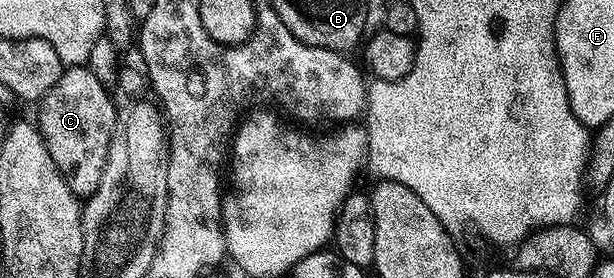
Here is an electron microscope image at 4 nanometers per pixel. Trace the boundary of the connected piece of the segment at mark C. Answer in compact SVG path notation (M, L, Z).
M89 65L63 69L60 80L40 99L36 125L44 144L64 176L68 188L85 200L96 192L116 124L116 102L110 99L107 83L96 80Z

